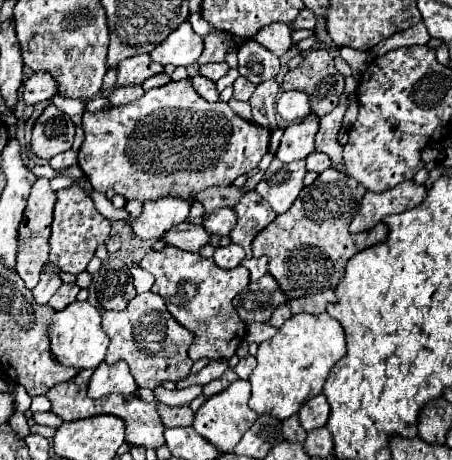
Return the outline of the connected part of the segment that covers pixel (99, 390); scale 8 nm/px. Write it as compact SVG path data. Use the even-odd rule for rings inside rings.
M102 362L94 370L88 384L90 398L102 398L108 394L122 394L126 398L126 396L134 396L134 392L136 392L136 382L126 362L116 362L114 366Z

